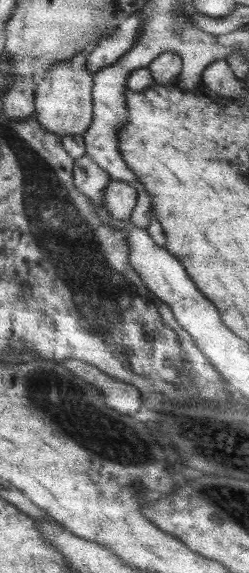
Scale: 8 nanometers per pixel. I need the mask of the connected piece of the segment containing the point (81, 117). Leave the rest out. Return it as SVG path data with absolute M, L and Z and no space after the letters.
M88 50L50 66L50 70L40 77L34 87L35 115L38 123L58 136L78 135L90 128L93 120L93 97L91 94L94 82L93 75L86 68Z

